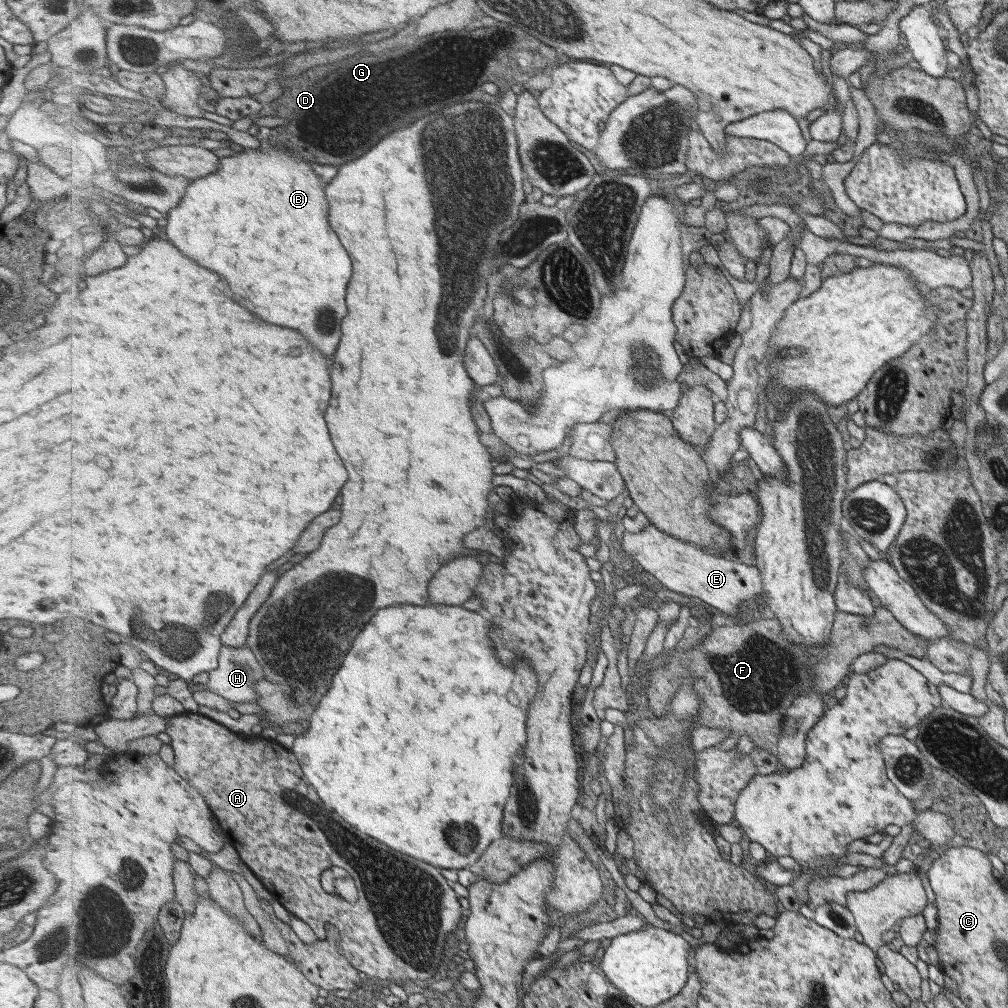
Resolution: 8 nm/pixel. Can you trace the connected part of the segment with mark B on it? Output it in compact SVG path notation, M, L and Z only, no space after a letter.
M261 128L255 133L260 142L258 149L245 149L240 153L235 153L232 156L221 158L219 168L214 173L209 174L205 178L192 180L188 186L183 201L179 207L171 210L169 215L165 217L167 220L167 238L179 248L183 250L183 254L191 256L193 260L197 260L201 266L207 266L209 270L219 272L235 290L235 294L241 298L241 302L255 314L259 314L261 318L265 318L271 324L279 324L279 326L287 326L287 328L297 328L301 330L311 344L315 344L323 354L331 356L337 352L337 346L341 342L341 320L347 316L347 284L351 282L351 274L355 274L353 262L345 250L345 246L341 244L339 236L335 234L335 230L329 226L329 202L327 202L327 194L325 194L325 186L321 182L321 178L315 172L311 163L301 157L301 154L290 148L281 148L281 150L271 144L271 130Z

